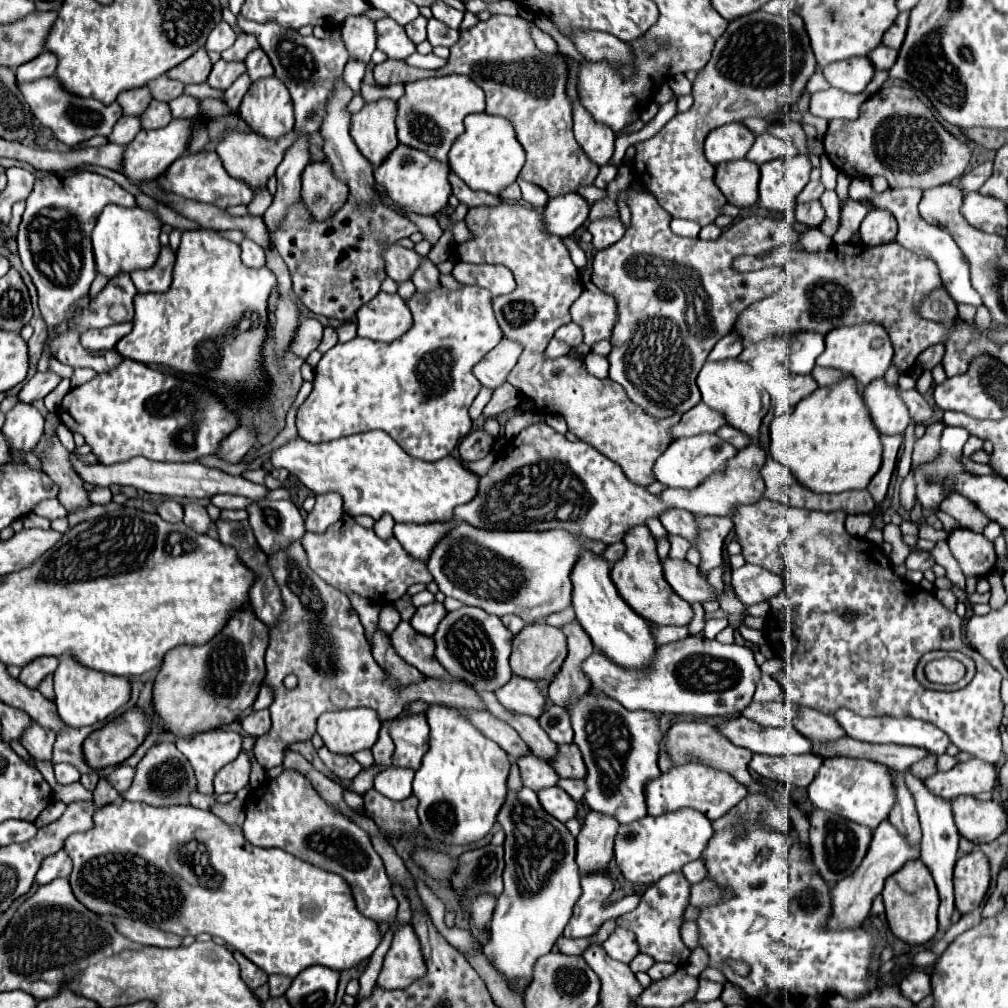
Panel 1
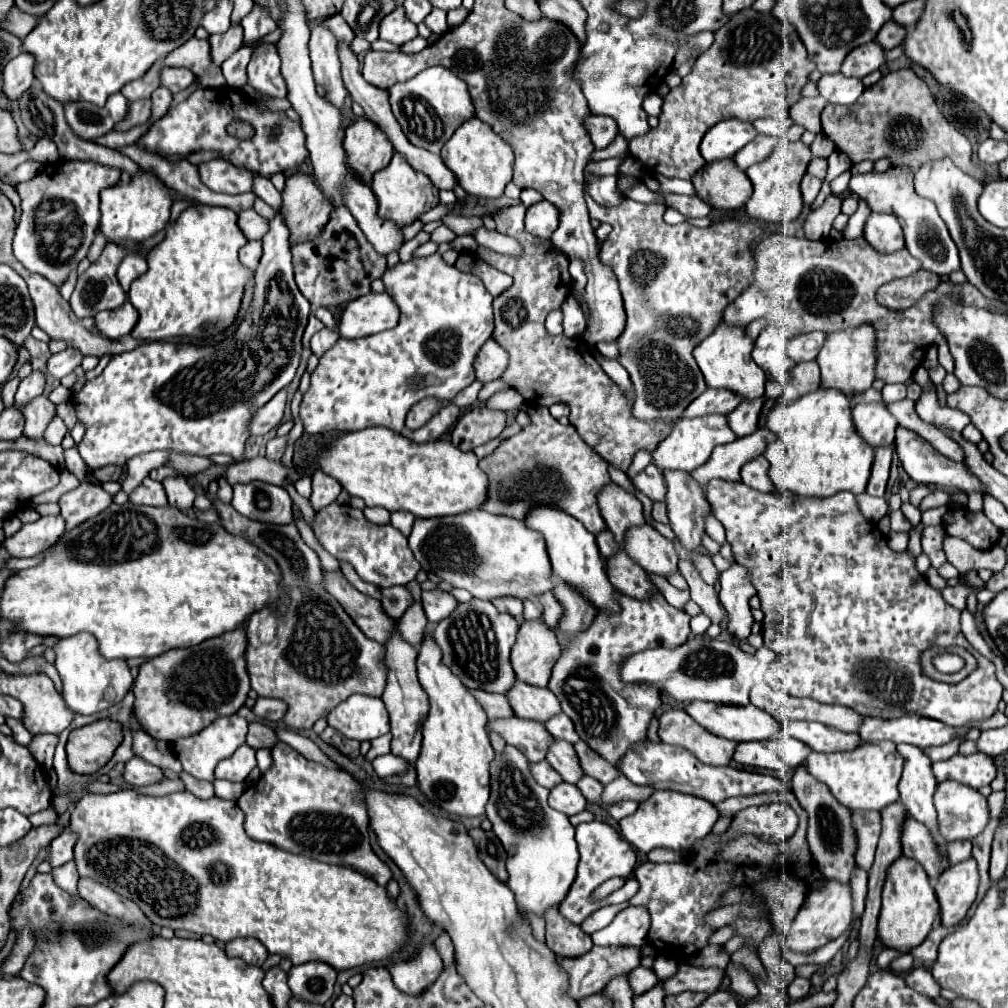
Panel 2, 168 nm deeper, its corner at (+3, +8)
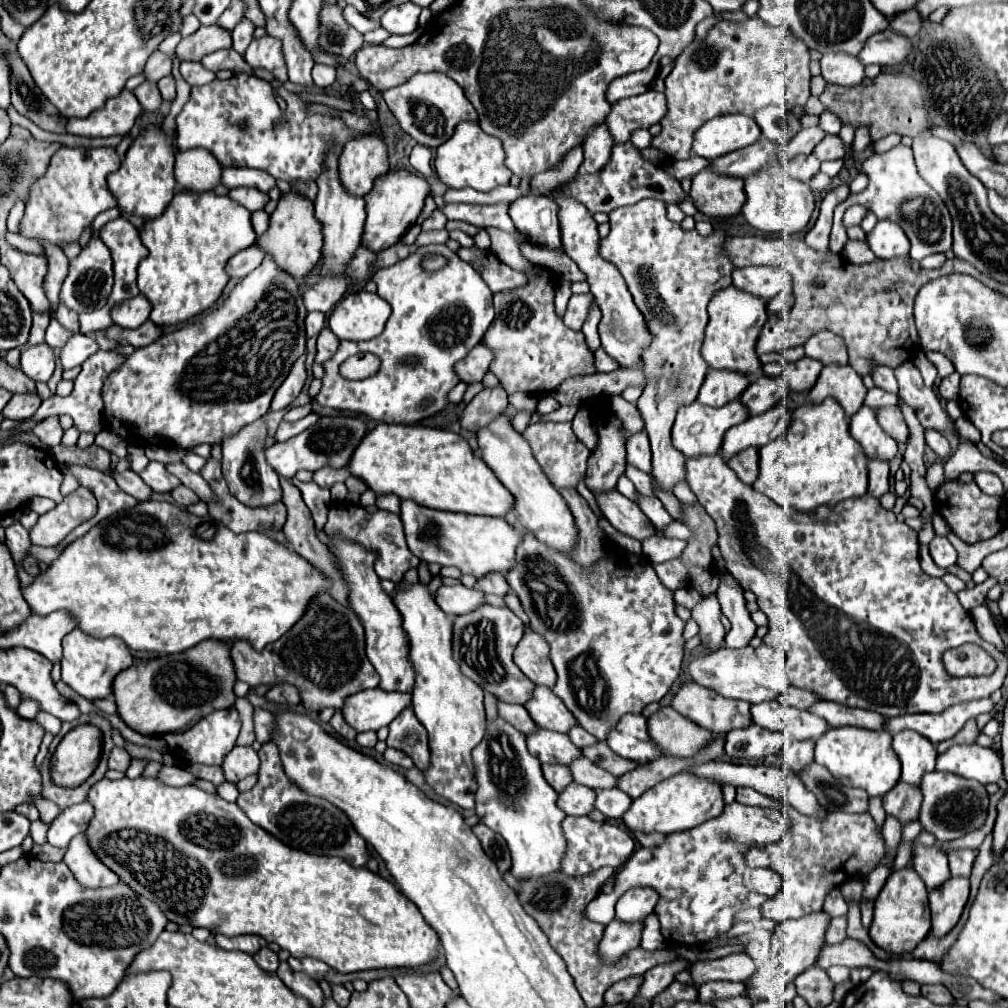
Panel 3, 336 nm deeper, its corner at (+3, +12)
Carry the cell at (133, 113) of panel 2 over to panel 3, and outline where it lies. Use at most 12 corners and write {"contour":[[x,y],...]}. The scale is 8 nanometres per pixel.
{"contour":[[145,80],[133,90],[145,112],[163,102],[157,84]]}

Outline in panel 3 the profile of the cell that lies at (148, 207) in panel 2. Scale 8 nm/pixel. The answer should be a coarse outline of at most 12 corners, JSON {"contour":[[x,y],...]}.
{"contour":[[149,124],[107,176],[117,206],[157,218],[175,196],[175,138]]}

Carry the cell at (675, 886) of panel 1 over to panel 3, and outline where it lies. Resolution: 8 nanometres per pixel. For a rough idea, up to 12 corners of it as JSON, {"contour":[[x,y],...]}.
{"contour":[[739,802],[635,850],[585,916],[613,920],[633,886],[661,894],[665,940],[705,944],[733,926],[749,846],[789,818]]}

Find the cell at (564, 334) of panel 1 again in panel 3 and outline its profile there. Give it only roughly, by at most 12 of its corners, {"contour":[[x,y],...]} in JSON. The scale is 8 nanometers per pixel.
{"contour":[[573,294],[565,326],[581,330],[593,304],[591,294]]}

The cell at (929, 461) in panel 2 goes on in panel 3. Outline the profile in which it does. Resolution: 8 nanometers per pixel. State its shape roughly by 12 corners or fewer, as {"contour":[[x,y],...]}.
{"contour":[[899,406],[877,408],[877,422],[897,442],[909,440]]}

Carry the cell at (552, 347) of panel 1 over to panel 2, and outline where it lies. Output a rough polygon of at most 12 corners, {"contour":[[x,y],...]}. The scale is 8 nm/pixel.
{"contour":[[561,310],[547,316],[547,332],[557,336],[561,328]]}

